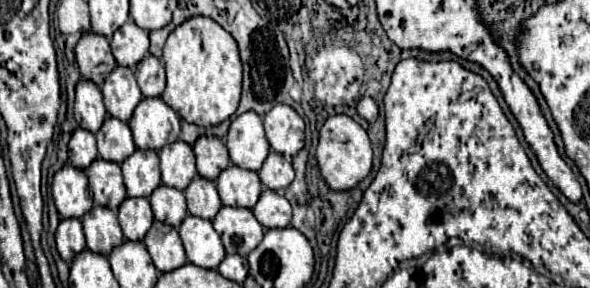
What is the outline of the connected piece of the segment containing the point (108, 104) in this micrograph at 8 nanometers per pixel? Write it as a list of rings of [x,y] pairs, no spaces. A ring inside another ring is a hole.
[[[117,65],[101,85],[105,109],[111,117],[117,117],[121,121],[129,121],[133,115],[133,109],[143,99],[139,85],[135,81],[131,67]]]

